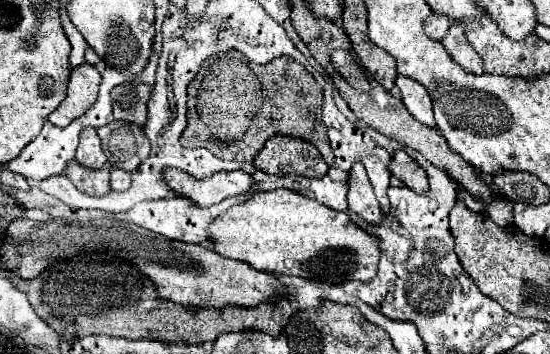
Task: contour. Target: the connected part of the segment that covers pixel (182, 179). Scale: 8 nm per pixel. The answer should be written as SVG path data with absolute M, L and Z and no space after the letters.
M163 169L163 183L179 197L193 201L197 207L211 207L227 197L249 193L255 181L243 171L219 171L205 179L193 179L185 171Z

